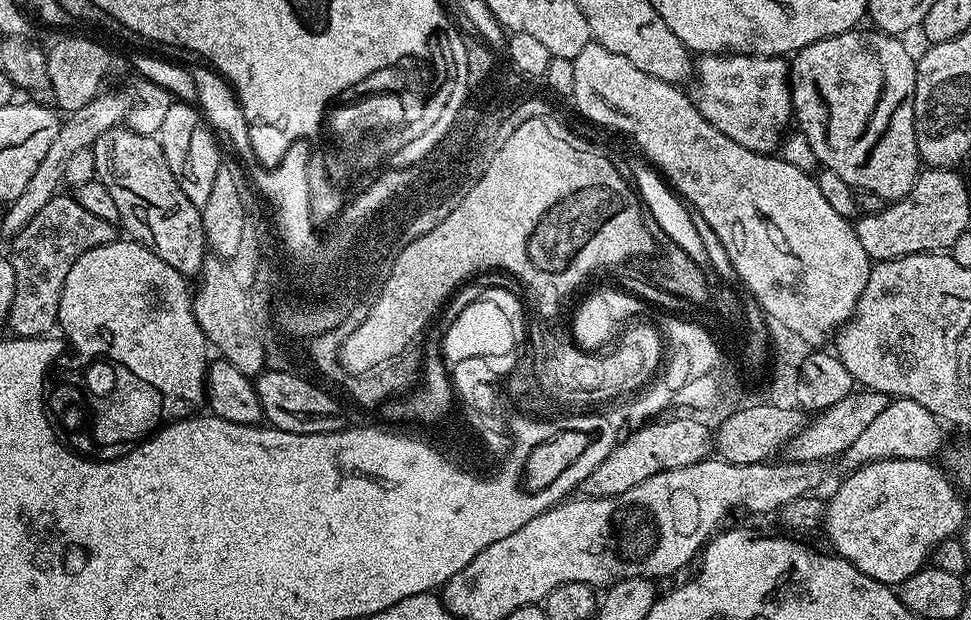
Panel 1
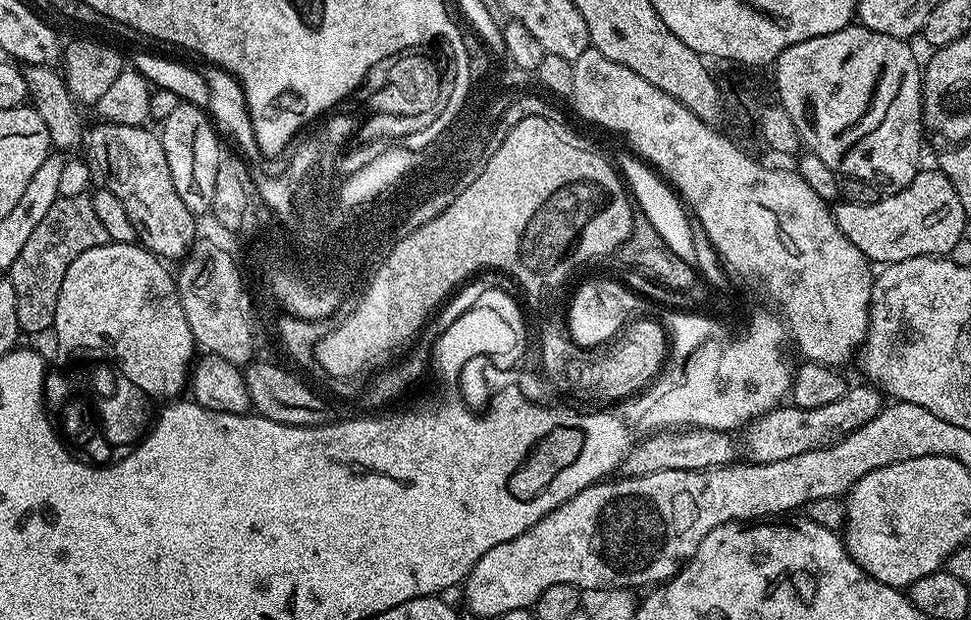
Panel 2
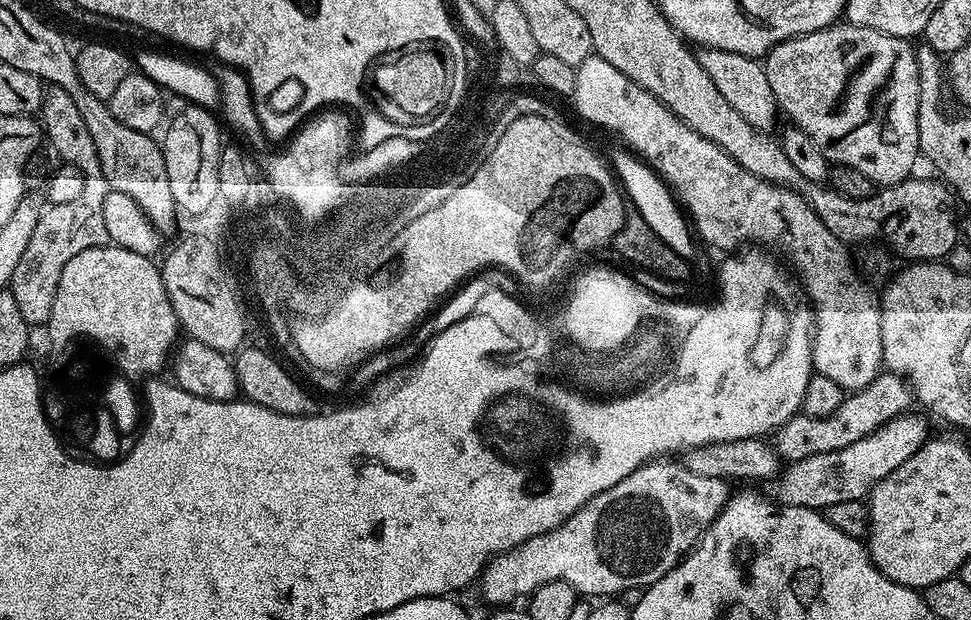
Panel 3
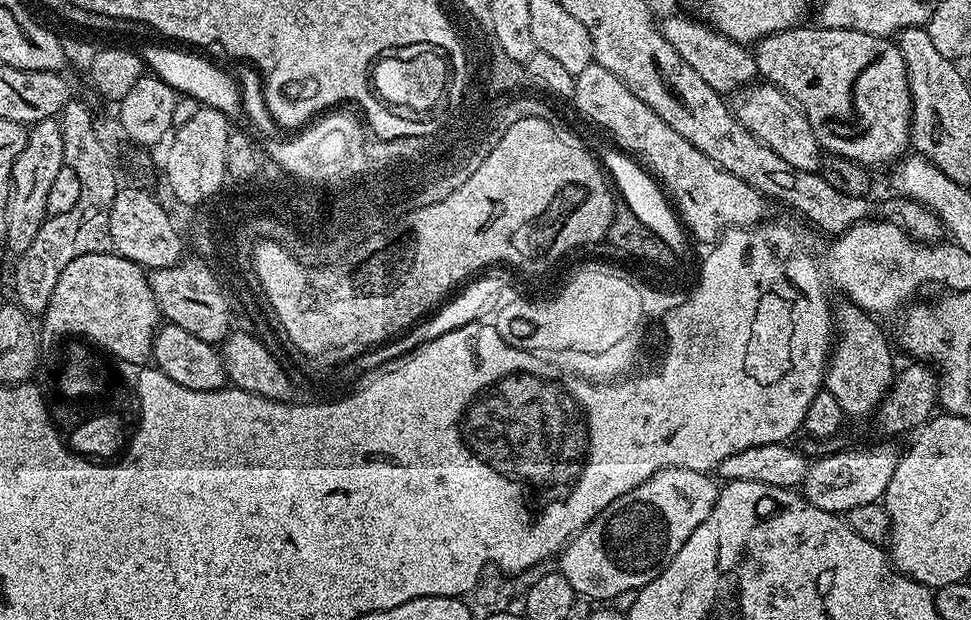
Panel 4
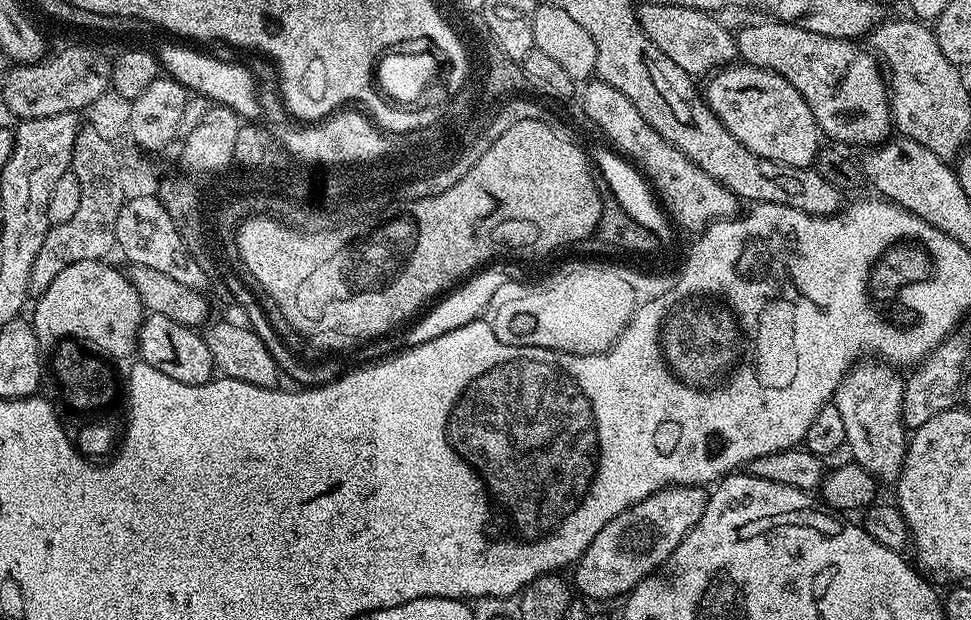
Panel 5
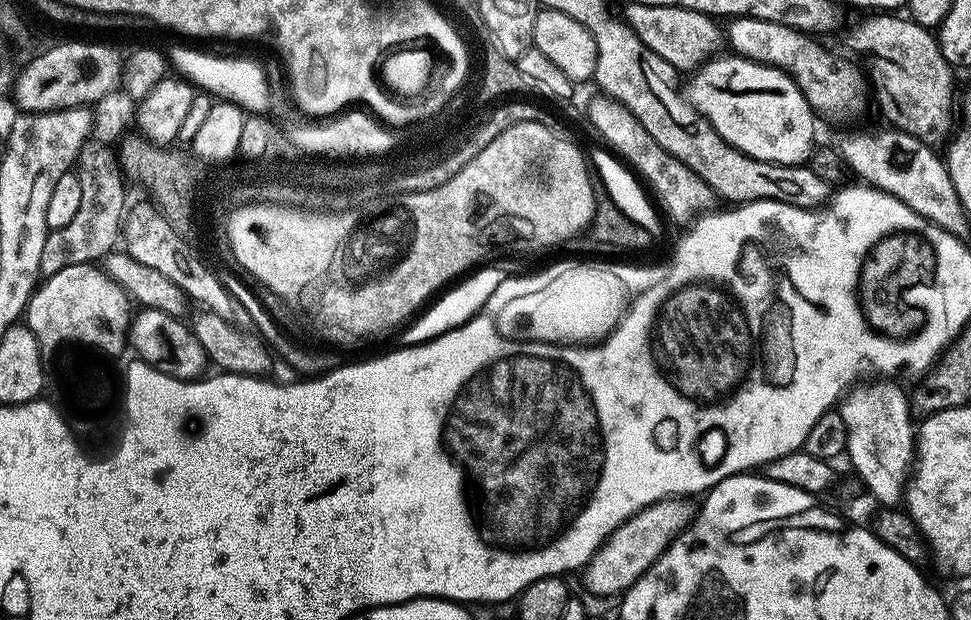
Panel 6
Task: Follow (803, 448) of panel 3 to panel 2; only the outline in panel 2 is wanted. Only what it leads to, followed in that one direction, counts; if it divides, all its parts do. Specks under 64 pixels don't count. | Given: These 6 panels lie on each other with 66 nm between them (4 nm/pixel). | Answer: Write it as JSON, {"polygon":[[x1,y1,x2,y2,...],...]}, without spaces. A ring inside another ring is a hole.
{"polygon":[[863,383,858,385,857,388,849,387,846,394,842,398,838,398,838,402,830,402,826,406,818,406,817,408,781,406,770,410,766,414,762,414,756,420,751,420,742,432,742,435,744,435,742,448,743,451,744,448,748,451,747,459,753,464,783,462,786,458,794,458,797,454,806,454,815,448,825,447,829,442,835,441,837,438,854,430,858,430,862,426,866,426,866,422,870,422,870,418,877,416,881,408,885,407,886,400,882,395,881,389,873,386,871,383]]}

